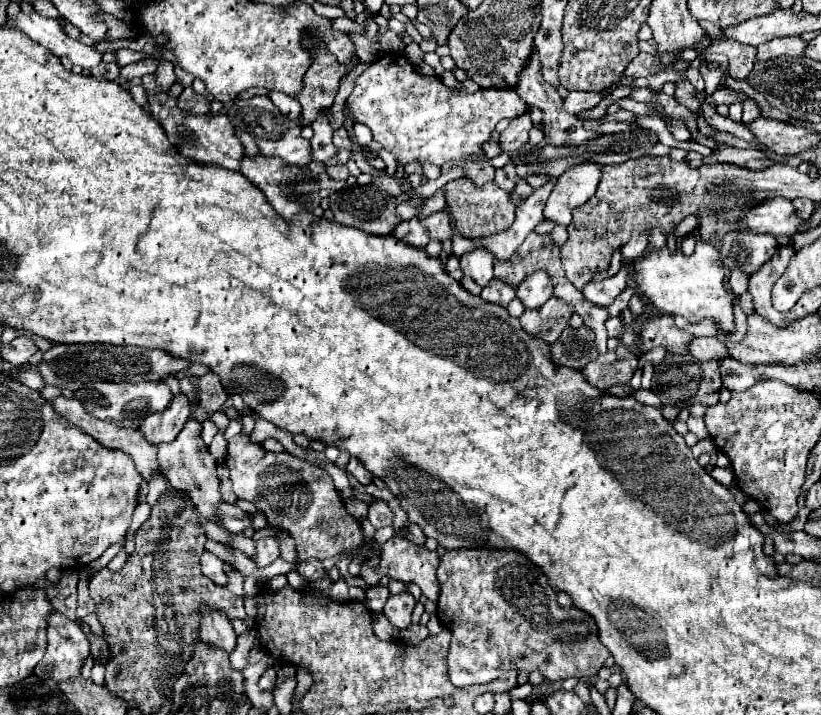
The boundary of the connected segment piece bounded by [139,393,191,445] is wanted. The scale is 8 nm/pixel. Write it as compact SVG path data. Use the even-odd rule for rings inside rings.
M179 393L173 397L167 409L149 413L139 425L139 431L145 435L147 441L157 445L157 443L171 441L173 437L177 437L177 433L181 431L181 427L185 425L189 417L191 417L189 397L185 393Z

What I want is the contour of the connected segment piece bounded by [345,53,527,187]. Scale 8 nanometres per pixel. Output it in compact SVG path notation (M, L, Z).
M387 53L381 59L367 65L367 69L357 77L353 93L345 101L345 109L351 113L353 123L363 123L371 129L373 141L391 151L401 167L419 161L433 163L437 167L445 163L453 163L465 171L465 177L473 181L473 185L481 187L495 179L495 167L489 165L489 157L483 151L483 143L491 141L495 125L501 119L515 119L527 111L527 103L515 91L477 91L471 95L453 93L445 87L437 77L427 77L415 71L415 67L401 53Z

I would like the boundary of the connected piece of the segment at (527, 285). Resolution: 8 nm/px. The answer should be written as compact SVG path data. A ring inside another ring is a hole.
M535 271L517 287L517 297L525 305L525 309L541 307L553 295L553 285L549 283L549 275L545 271Z

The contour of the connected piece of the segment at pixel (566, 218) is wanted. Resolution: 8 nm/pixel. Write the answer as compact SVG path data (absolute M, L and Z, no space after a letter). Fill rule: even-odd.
M583 161L569 167L555 183L547 205L545 219L551 219L559 225L571 223L571 213L575 207L581 207L597 189L601 179L603 165L593 161Z

